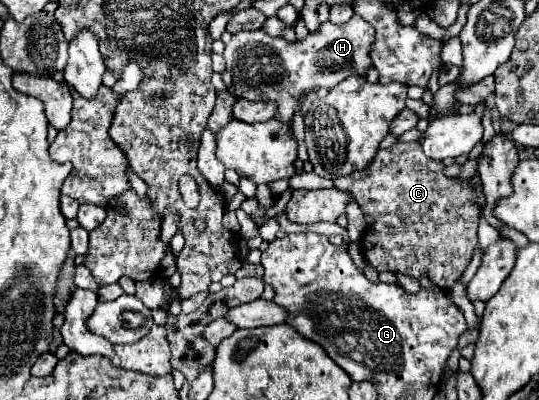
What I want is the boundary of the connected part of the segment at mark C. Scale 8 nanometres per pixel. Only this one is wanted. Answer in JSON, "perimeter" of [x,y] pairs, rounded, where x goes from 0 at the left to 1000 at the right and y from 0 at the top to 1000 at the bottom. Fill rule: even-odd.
{"perimeter":[[[737,355],[718,375],[703,375],[677,425],[622,450],[625,470],[659,490],[673,533],[696,545],[696,560],[683,568],[668,605],[677,648],[701,680],[744,680],[763,695],[796,690],[803,710],[826,725],[833,725],[863,680],[885,610],[885,560],[892,535],[889,515],[878,505],[878,475],[870,455],[829,445],[822,435],[822,420],[826,415],[818,405],[800,400],[785,385],[777,355]]]}

